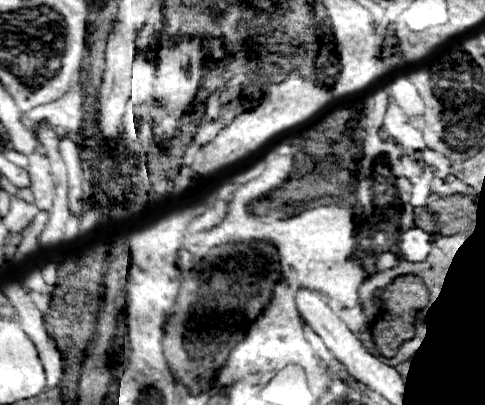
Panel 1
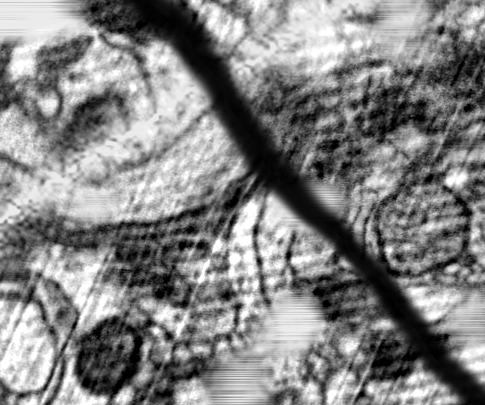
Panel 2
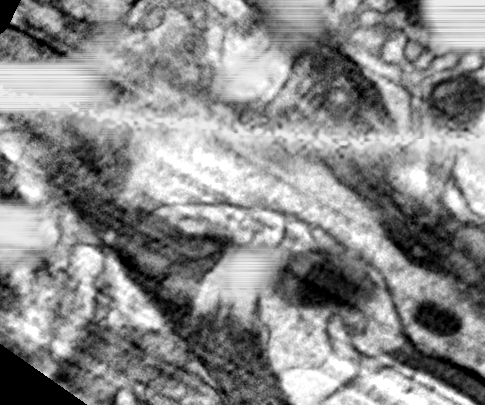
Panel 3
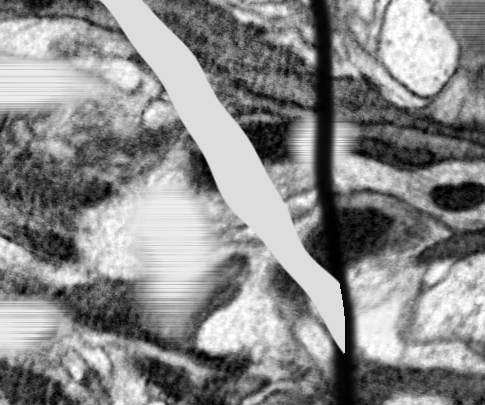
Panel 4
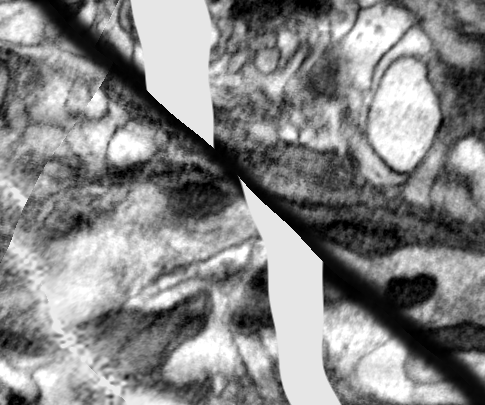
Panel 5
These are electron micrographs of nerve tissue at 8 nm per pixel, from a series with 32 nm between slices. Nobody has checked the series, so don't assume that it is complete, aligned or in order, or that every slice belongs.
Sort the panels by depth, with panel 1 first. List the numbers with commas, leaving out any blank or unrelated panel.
1, 4, 5, 3, 2

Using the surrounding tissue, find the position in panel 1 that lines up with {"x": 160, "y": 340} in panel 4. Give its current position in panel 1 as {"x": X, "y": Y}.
{"x": 352, "y": 175}

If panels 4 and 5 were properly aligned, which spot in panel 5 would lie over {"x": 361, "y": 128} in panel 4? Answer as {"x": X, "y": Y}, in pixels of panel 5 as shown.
{"x": 335, "y": 212}

